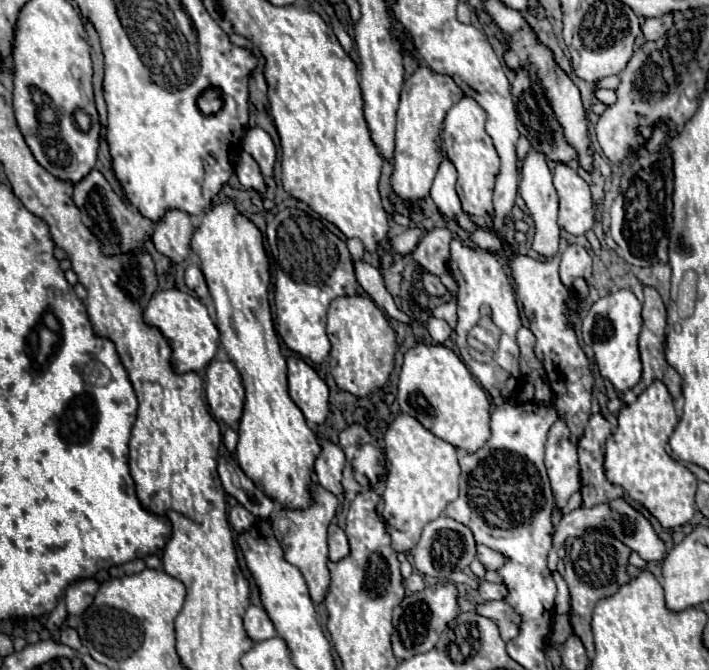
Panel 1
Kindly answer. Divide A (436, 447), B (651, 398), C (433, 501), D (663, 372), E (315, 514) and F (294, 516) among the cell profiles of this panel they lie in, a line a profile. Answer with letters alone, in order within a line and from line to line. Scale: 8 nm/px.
A C
B
D
E F

